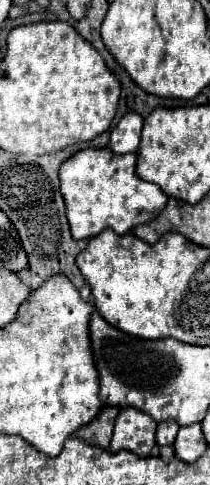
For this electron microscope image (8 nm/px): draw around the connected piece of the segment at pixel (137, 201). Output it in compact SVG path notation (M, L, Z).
M83 149L61 165L59 189L61 189L61 195L65 199L67 221L69 221L71 235L75 237L75 241L91 239L91 237L99 235L105 227L111 227L115 233L125 235L131 229L135 229L137 225L153 221L163 211L163 207L167 205L167 195L155 183L147 183L147 181L137 177L135 159L137 159L137 155L133 155L133 153L115 155L111 149Z

